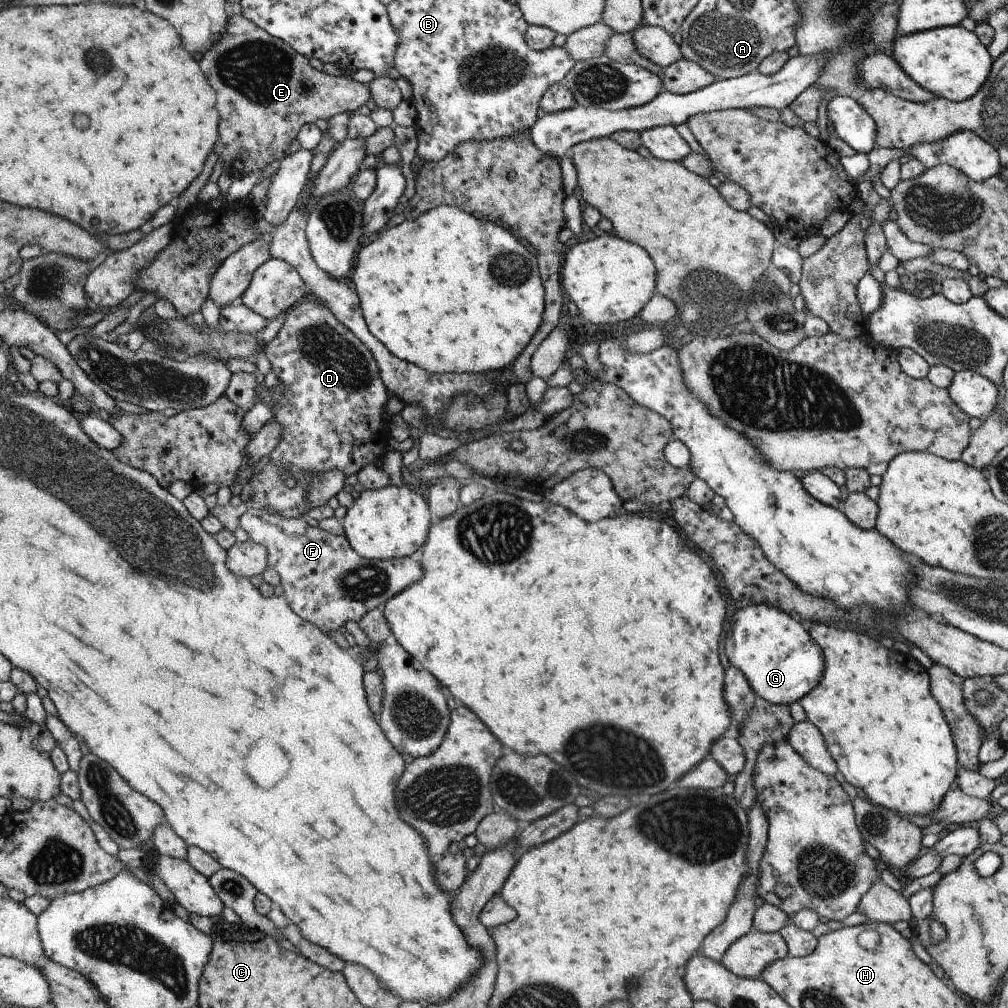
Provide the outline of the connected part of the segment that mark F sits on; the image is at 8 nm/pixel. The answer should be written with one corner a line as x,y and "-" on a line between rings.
247,509
239,518
239,526
248,533
250,540
268,549
268,566
279,574
285,598
293,611
330,636
346,622
358,622
368,611
383,608
388,600
423,575
417,555
388,560
366,559
353,549
344,534
333,535
320,527
309,526
304,516
287,519
263,510

